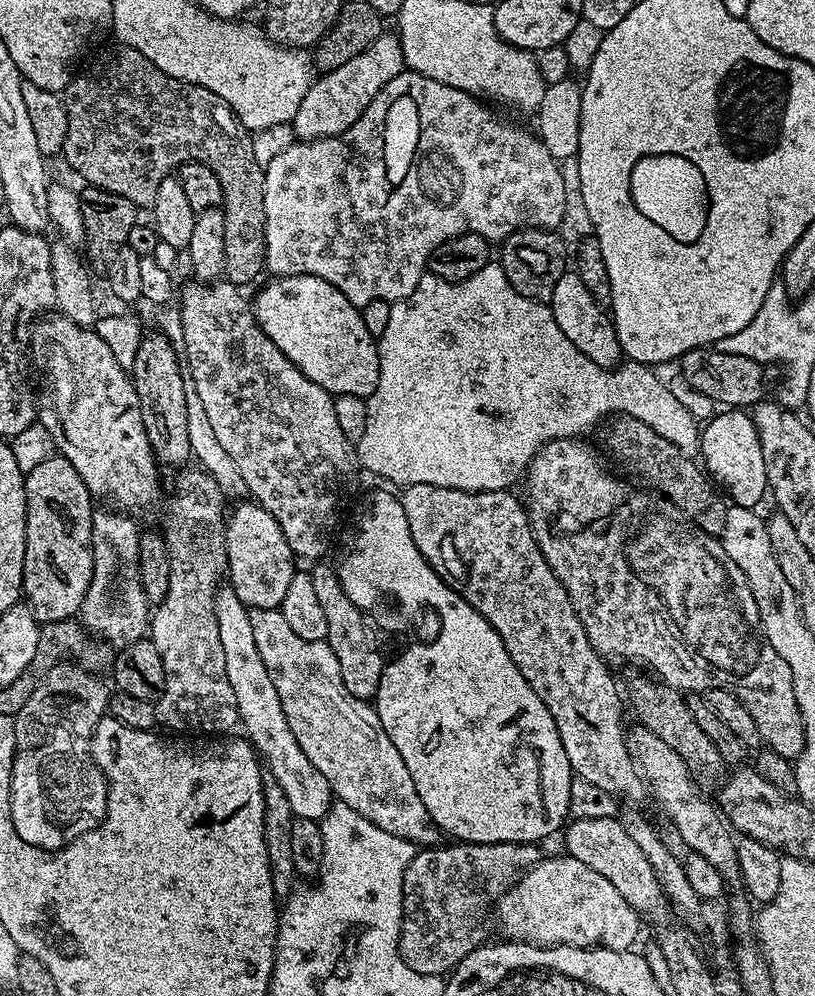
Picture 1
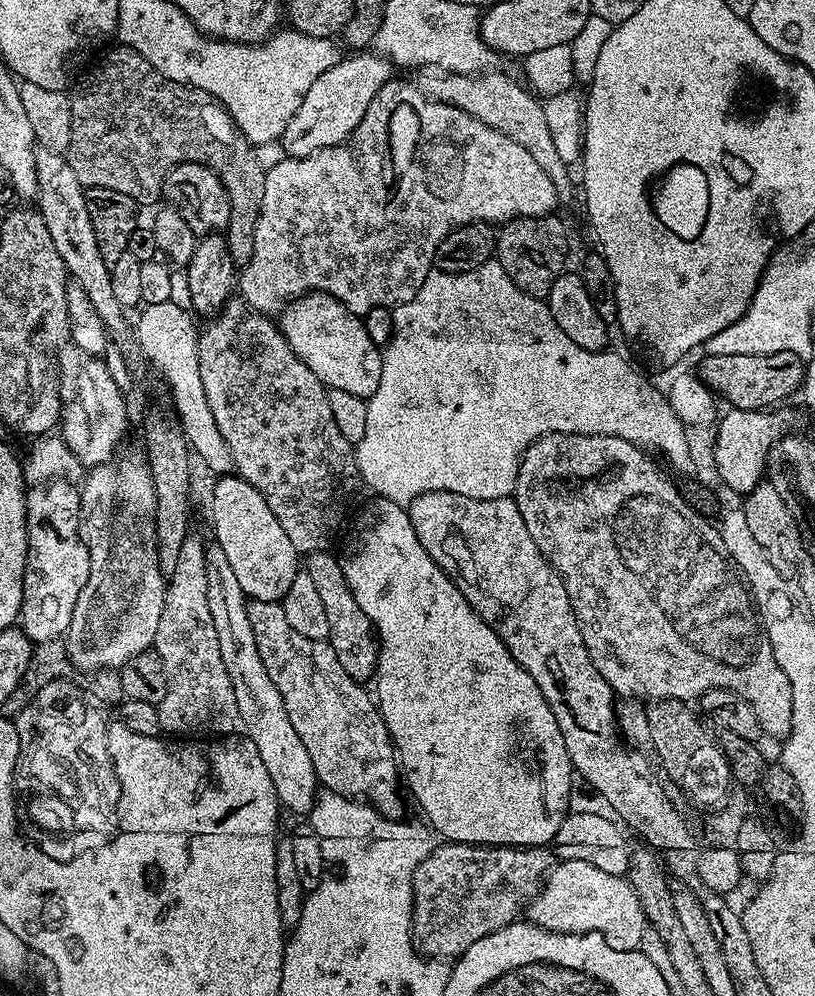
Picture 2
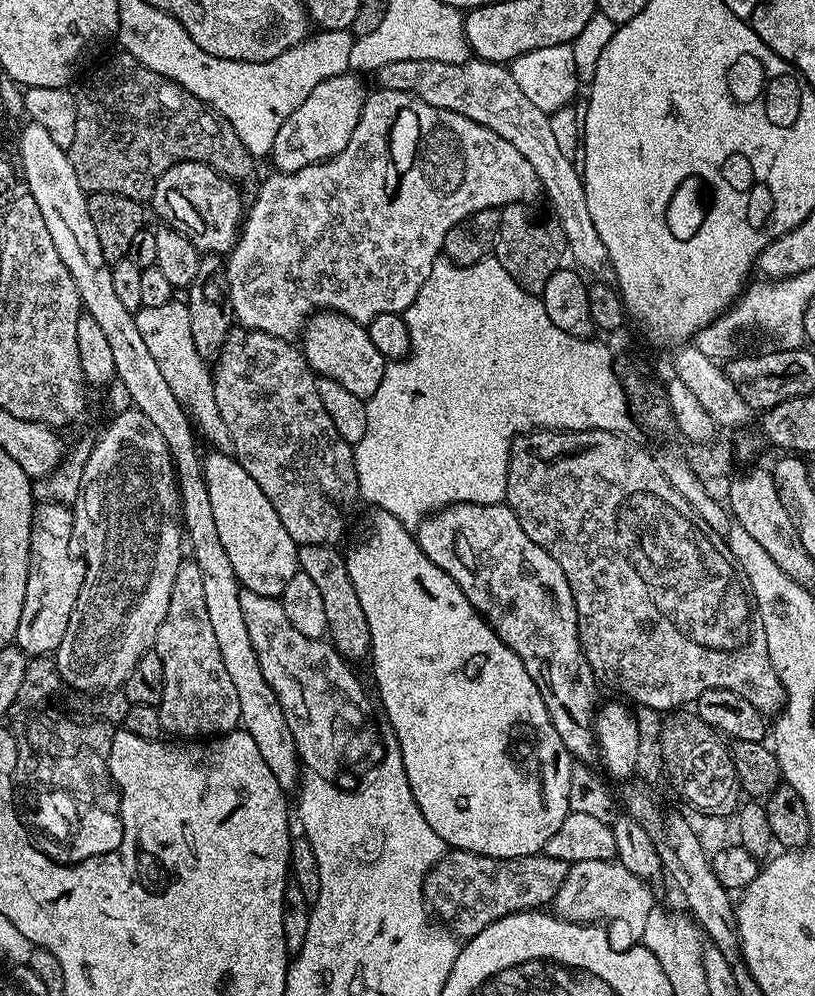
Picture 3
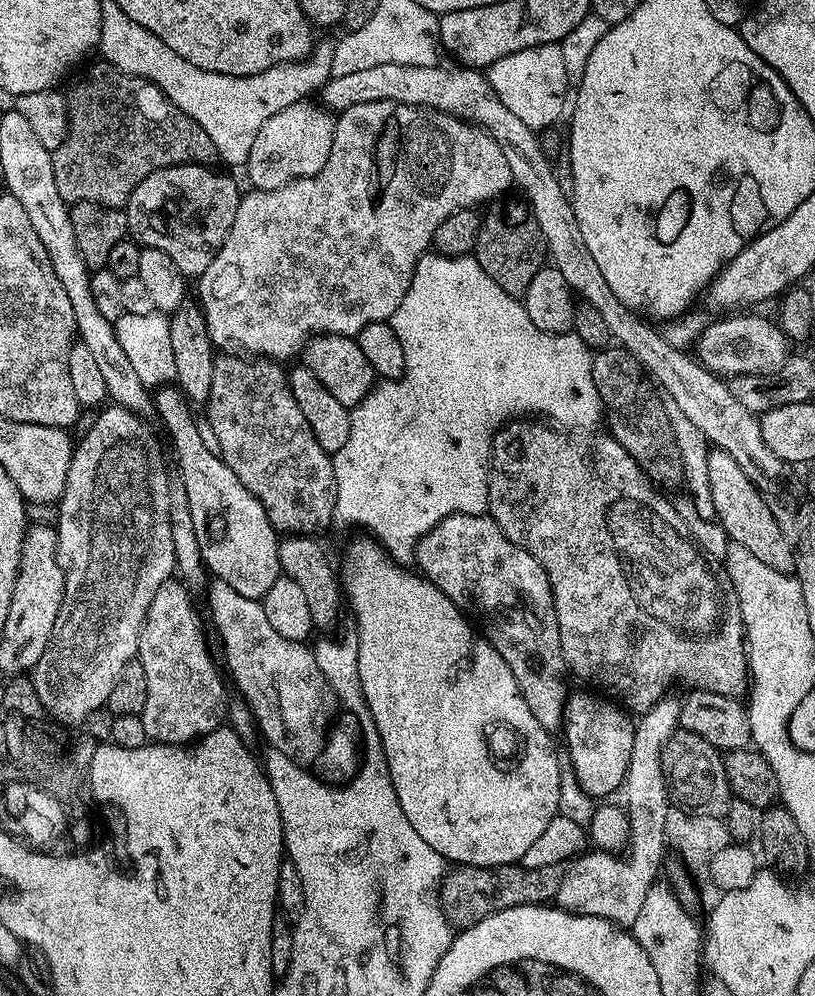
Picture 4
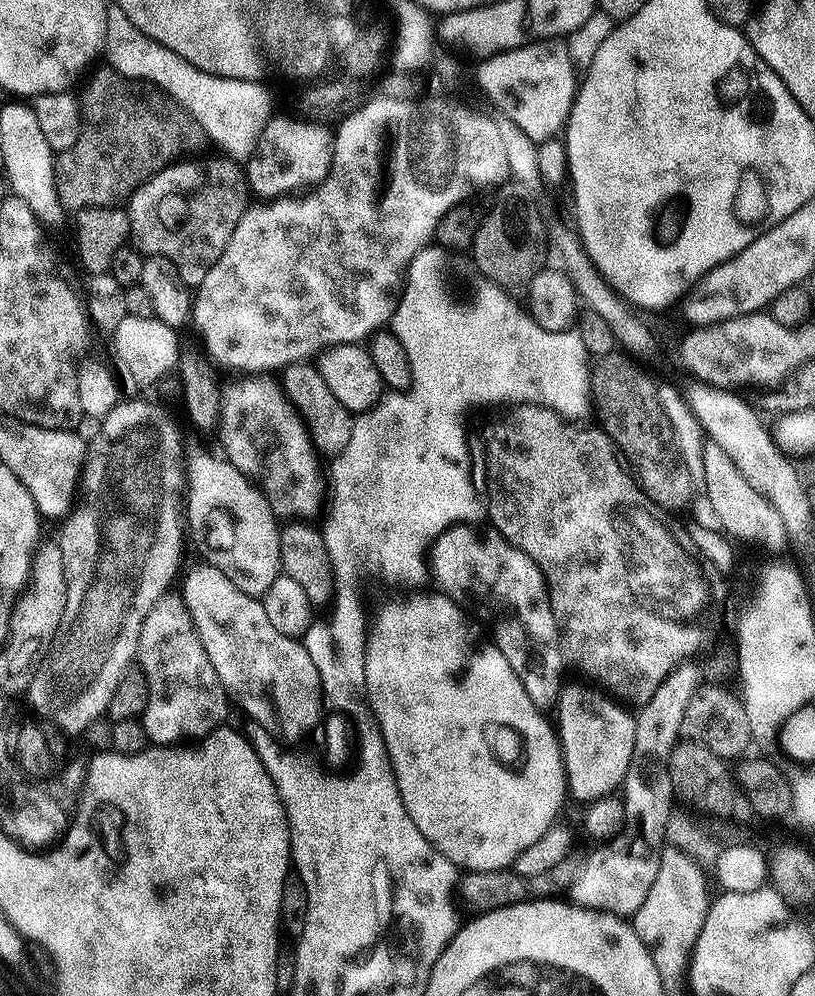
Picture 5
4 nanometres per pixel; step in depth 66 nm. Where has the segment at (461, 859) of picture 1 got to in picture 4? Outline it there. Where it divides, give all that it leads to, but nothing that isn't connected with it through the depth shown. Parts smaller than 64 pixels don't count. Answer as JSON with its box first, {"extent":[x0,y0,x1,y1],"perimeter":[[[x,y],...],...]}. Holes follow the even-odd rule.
{"extent":[438,863,570,930],"perimeter":[[[567,863],[541,868],[503,864],[500,868],[469,868],[456,866],[438,884],[438,903],[449,924],[463,930],[477,924],[491,912],[516,908],[520,904],[547,905],[557,899],[564,876],[570,871]]]}

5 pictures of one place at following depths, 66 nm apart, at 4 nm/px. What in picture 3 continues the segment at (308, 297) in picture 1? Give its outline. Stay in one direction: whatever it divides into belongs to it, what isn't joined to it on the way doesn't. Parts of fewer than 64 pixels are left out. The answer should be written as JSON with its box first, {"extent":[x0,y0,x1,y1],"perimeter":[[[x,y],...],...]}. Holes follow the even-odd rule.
{"extent":[302,310,386,398],"perimeter":[[[321,310],[307,321],[307,328],[302,352],[313,373],[320,372],[316,374],[329,380],[337,380],[339,384],[346,386],[346,390],[350,390],[350,394],[361,398],[372,396],[374,390],[378,390],[384,377],[386,358],[374,346],[365,325]]]}

